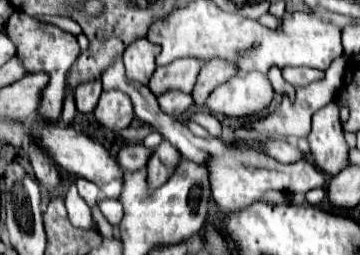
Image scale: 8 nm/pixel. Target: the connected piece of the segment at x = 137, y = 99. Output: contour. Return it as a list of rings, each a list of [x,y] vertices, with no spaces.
[[[117,57],[115,63],[111,67],[107,67],[101,75],[103,79],[103,89],[119,89],[123,93],[127,93],[133,101],[133,109],[135,115],[145,121],[147,125],[151,125],[155,131],[159,131],[167,141],[171,141],[183,157],[191,157],[191,161],[198,164],[207,163],[209,176],[211,177],[211,191],[213,191],[213,199],[215,203],[221,207],[223,213],[231,213],[231,209],[245,209],[247,205],[251,205],[251,201],[257,201],[261,195],[265,195],[267,191],[281,191],[281,193],[307,193],[315,187],[323,187],[327,183],[327,175],[311,161],[297,161],[297,163],[279,163],[273,157],[269,157],[263,151],[229,151],[227,147],[217,138],[214,137],[195,137],[185,123],[177,121],[175,117],[167,115],[161,111],[157,97],[151,93],[151,89],[143,83],[131,81],[125,75],[125,67],[123,67],[123,59]]]

